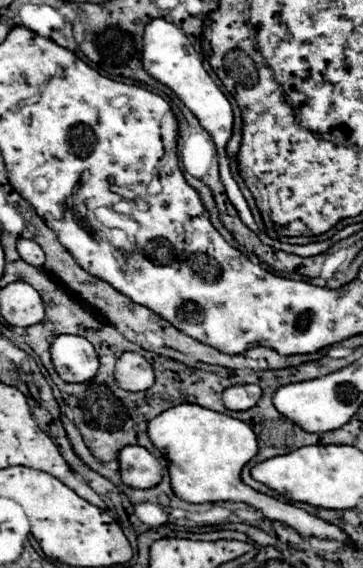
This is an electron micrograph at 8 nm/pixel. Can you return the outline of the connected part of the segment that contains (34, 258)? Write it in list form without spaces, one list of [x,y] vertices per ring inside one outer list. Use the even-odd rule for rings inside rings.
[[[20,237],[18,243],[16,243],[16,249],[18,249],[18,255],[26,263],[30,263],[34,267],[42,267],[42,263],[44,263],[44,251],[40,249],[40,245],[36,241],[30,241],[30,239]]]

